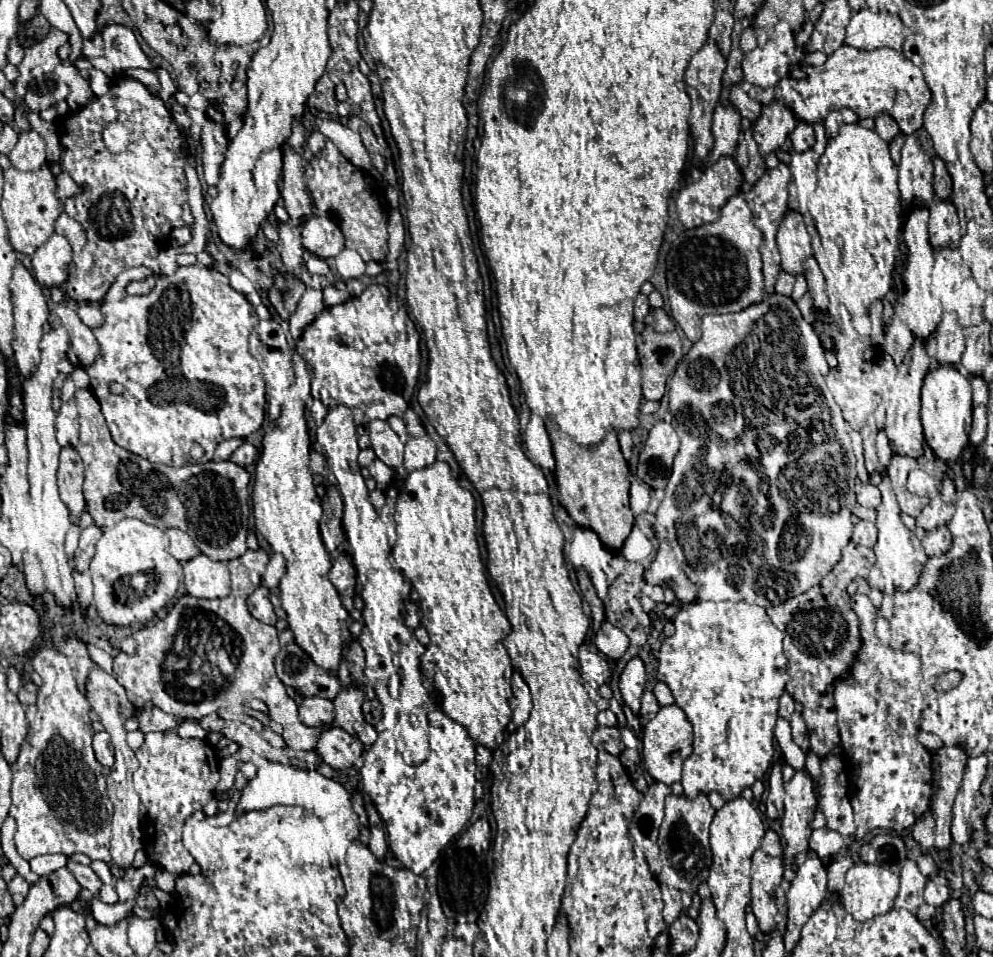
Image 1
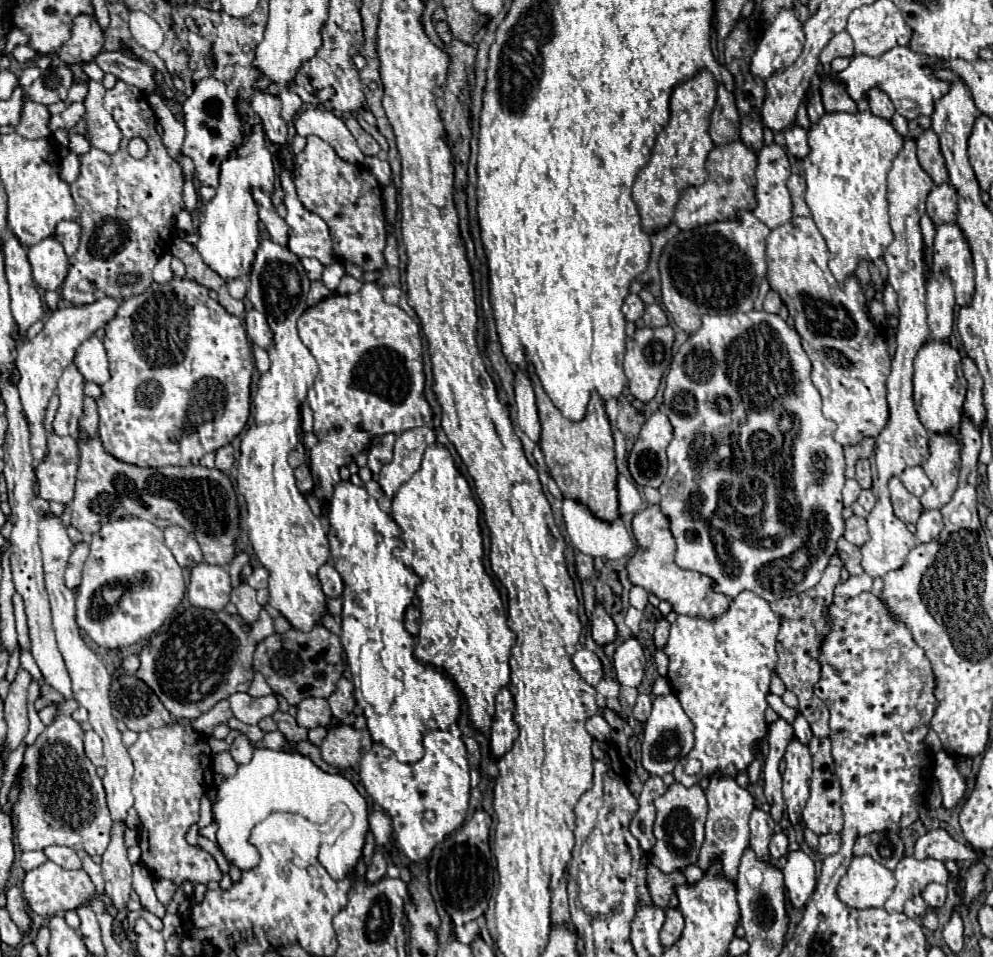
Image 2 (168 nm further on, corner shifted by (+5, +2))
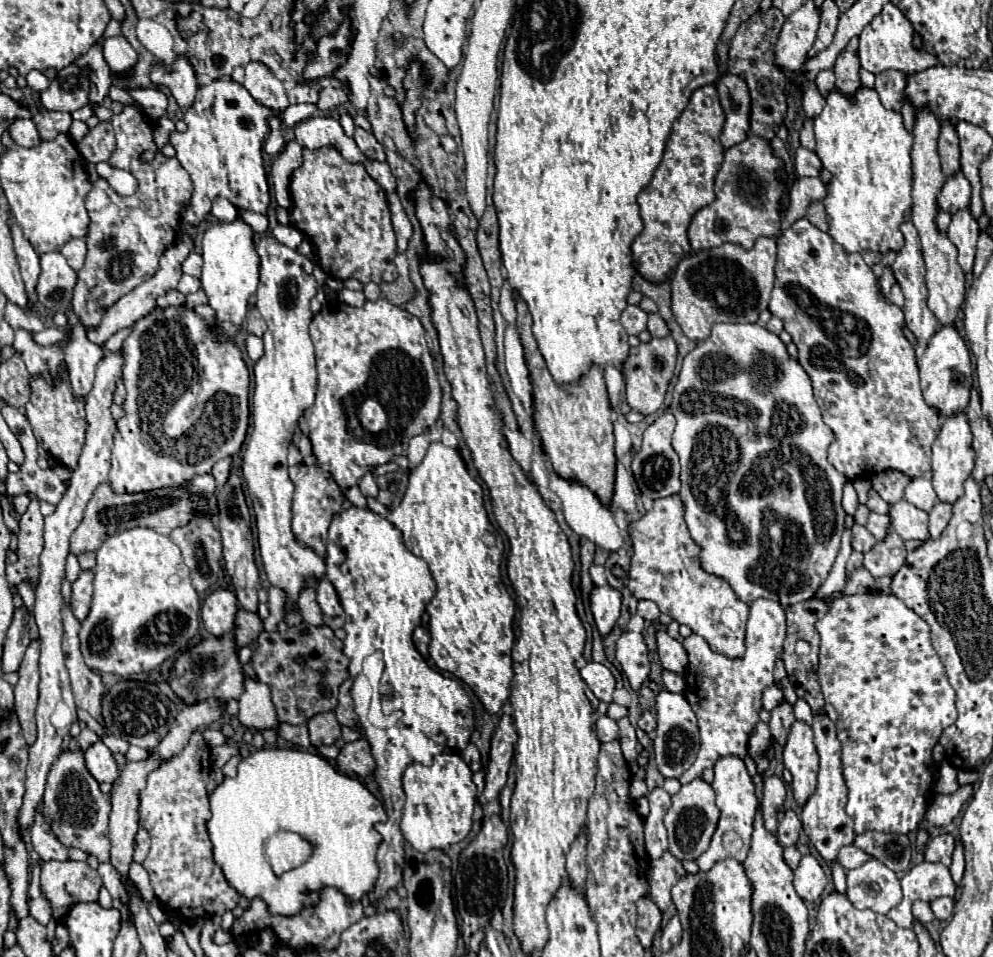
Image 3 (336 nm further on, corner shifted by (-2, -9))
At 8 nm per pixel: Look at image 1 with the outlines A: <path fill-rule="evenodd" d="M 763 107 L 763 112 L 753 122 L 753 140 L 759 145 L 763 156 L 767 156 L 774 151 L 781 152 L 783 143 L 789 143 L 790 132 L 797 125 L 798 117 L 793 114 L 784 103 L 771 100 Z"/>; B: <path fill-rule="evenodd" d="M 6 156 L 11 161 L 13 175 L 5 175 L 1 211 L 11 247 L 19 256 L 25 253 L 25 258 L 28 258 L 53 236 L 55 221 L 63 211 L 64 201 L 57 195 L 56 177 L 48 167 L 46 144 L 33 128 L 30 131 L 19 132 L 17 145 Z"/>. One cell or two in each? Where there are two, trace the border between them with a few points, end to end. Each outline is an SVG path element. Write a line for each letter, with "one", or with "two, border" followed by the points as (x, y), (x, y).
A: one
B: two, border (47, 166), (44, 165), (40, 169), (35, 170), (13, 170)

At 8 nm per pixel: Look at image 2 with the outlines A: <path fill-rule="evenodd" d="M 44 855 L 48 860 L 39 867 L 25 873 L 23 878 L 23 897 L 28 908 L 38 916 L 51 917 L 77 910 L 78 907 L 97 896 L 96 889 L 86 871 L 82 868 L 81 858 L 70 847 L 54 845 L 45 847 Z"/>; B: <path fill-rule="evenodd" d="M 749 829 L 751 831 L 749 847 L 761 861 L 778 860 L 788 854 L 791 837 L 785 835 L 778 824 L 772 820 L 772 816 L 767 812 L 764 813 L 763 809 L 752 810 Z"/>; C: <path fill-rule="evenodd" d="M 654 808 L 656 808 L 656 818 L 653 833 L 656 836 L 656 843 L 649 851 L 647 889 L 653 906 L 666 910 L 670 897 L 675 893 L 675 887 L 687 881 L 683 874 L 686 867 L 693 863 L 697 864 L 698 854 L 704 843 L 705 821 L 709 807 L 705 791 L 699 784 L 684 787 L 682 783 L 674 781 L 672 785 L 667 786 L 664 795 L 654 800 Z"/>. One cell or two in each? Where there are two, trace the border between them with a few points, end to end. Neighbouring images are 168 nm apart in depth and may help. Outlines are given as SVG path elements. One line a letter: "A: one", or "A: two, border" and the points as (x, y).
A: two, border (48, 860), (52, 860), (65, 868), (81, 868)
B: two, border (779, 828), (769, 839), (768, 854), (771, 859)
C: two, border (649, 862), (663, 872), (675, 869), (683, 871)

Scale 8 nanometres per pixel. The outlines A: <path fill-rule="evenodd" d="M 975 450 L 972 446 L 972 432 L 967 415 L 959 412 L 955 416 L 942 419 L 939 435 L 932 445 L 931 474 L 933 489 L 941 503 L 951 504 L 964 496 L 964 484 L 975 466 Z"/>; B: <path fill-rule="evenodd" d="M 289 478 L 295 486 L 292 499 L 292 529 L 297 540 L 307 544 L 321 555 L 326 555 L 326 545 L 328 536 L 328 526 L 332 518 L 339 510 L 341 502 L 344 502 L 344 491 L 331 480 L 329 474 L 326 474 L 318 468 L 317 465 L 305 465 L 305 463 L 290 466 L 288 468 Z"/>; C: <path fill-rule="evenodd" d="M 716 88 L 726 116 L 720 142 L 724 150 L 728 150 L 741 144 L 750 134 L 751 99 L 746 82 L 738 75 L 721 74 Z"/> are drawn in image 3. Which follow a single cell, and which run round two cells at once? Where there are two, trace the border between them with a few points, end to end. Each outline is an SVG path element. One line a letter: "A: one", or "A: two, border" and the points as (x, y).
A: one
B: one
C: one

